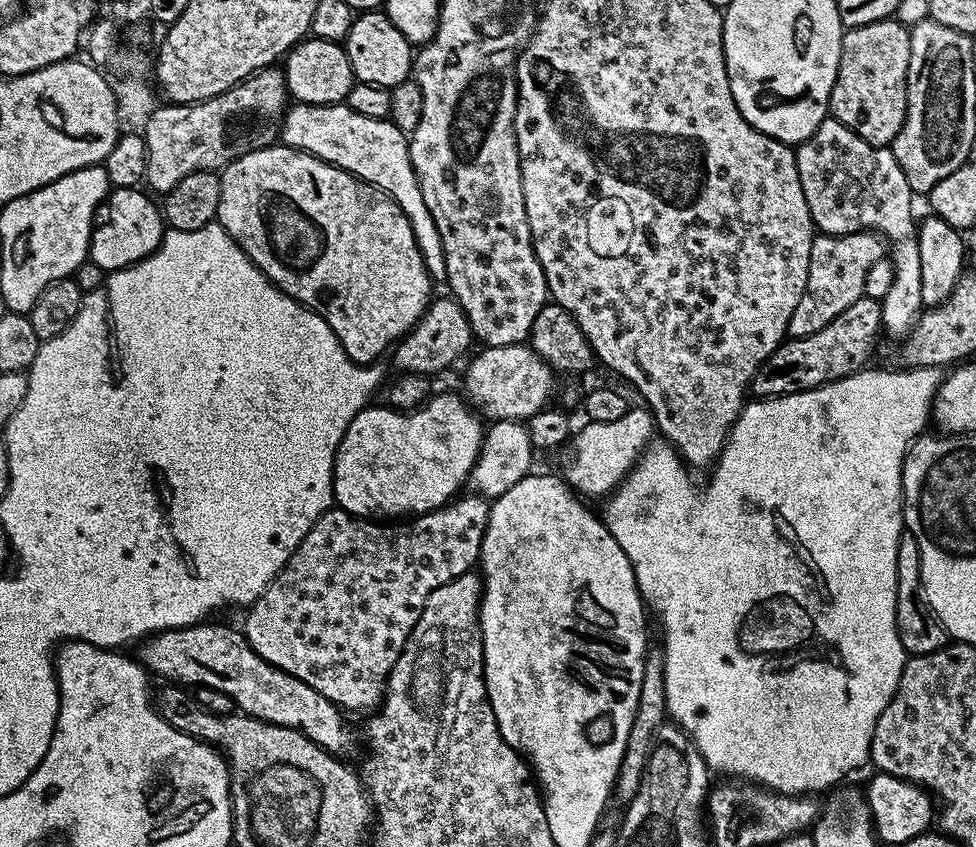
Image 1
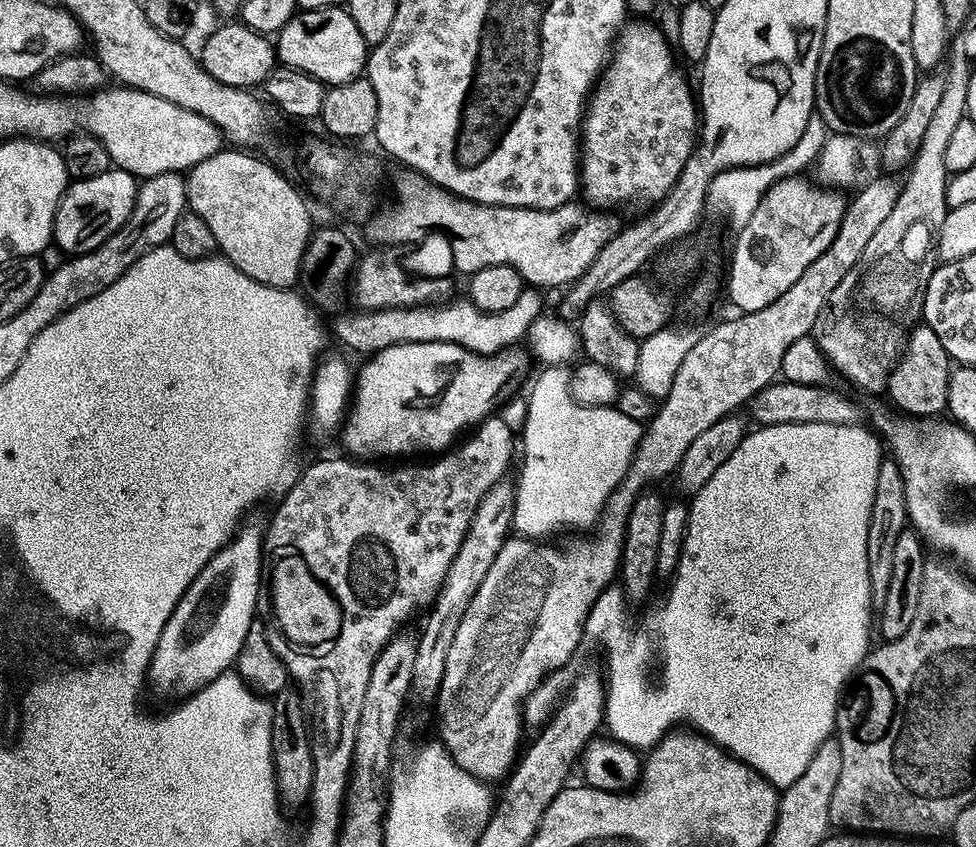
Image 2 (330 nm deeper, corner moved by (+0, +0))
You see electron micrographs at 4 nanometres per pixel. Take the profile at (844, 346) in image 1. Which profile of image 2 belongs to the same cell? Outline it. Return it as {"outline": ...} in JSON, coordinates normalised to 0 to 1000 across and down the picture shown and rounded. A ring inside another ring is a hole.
{"outline":[[[946,380],[939,384],[930,394],[928,414],[915,432],[910,447],[908,468],[919,477],[923,488],[934,494],[959,494],[971,481],[971,456],[977,433],[969,409],[961,400],[961,394]]]}

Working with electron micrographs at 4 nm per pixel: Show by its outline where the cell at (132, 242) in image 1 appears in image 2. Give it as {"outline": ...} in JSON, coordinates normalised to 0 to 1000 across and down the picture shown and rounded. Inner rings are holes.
{"outline":[[[118,196],[112,198],[109,205],[100,205],[100,210],[74,213],[66,224],[55,257],[55,287],[67,300],[96,296],[130,262],[139,237],[140,221],[140,209]]]}

